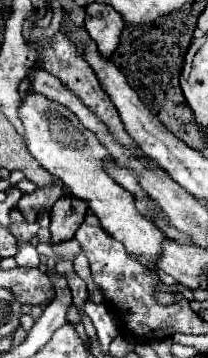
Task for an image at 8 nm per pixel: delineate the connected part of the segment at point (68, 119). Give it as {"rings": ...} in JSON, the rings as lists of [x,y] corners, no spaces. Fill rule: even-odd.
{"rings":[[[27,91],[21,97],[19,103],[19,119],[25,127],[25,145],[31,151],[33,159],[41,163],[51,175],[63,181],[65,187],[69,187],[71,195],[79,197],[81,201],[87,201],[87,207],[99,217],[103,229],[117,241],[121,241],[129,255],[133,255],[139,263],[143,263],[147,269],[155,269],[155,255],[159,253],[163,233],[137,211],[133,195],[119,187],[101,167],[103,157],[109,155],[109,151],[103,147],[103,143],[81,125],[77,115],[69,111],[65,105],[47,99],[41,93]]]}

